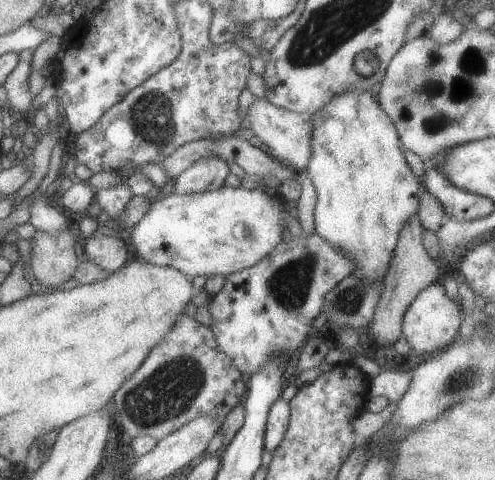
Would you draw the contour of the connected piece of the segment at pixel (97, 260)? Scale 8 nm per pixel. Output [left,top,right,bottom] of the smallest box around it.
[81,235,127,273]

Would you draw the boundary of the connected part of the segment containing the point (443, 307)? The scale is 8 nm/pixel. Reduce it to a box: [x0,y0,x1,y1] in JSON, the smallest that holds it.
[402,281,463,355]

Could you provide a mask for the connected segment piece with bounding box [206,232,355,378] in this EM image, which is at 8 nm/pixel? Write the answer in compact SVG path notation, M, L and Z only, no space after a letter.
M301 232L298 237L291 236L289 241L281 240L267 256L253 266L225 276L225 284L221 286L221 290L210 296L211 300L206 307L212 322L208 328L217 347L245 378L253 374L257 366L269 360L269 356L277 350L290 357L302 347L313 331L311 324L321 312L325 292L329 292L345 276L351 275L353 268L353 260L345 258L341 250L333 248L333 244L327 244L327 240L322 240L315 232Z

